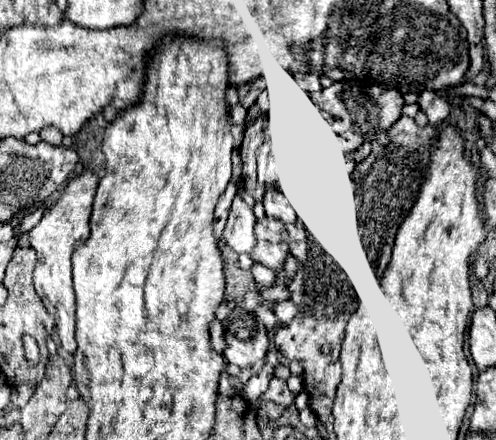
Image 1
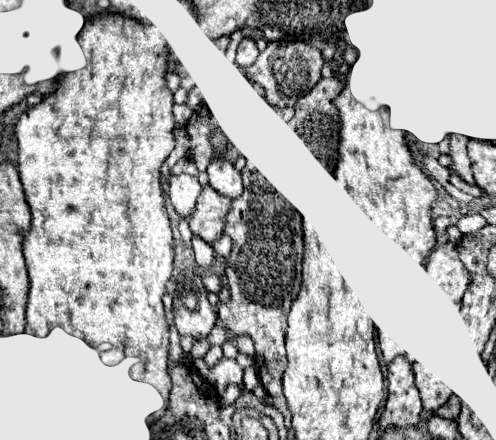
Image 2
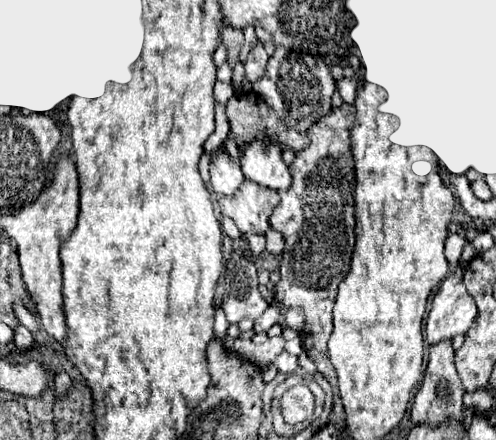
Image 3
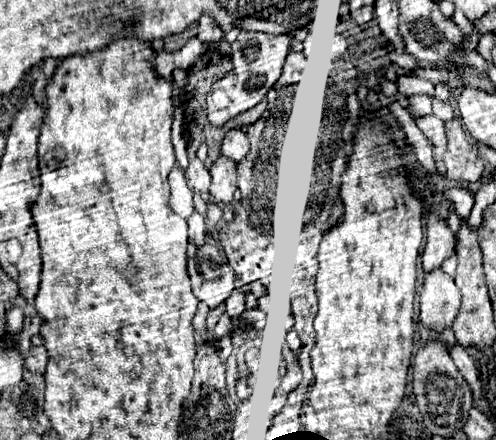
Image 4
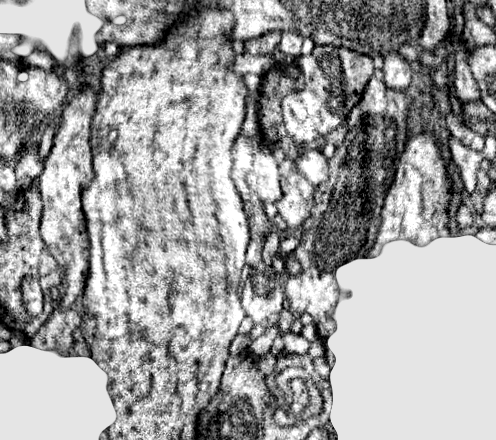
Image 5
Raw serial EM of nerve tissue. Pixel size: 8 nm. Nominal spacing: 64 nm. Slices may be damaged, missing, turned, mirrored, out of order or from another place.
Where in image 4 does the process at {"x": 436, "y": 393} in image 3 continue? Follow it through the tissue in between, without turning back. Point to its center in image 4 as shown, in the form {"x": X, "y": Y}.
{"x": 440, "y": 299}

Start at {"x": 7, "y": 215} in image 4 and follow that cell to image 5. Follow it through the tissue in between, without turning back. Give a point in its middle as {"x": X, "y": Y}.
{"x": 68, "y": 172}

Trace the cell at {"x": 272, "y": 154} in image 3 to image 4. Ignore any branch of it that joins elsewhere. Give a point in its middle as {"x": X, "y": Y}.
{"x": 235, "y": 146}

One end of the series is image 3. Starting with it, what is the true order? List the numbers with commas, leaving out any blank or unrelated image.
3, 2, 1, 5, 4

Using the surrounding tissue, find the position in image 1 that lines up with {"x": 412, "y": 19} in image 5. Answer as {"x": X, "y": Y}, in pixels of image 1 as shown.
{"x": 450, "y": 60}

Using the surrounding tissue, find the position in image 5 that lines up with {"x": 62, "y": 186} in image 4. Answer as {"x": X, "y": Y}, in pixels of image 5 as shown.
{"x": 111, "y": 171}

